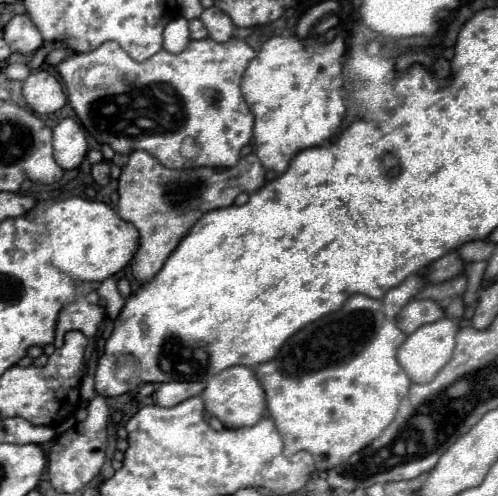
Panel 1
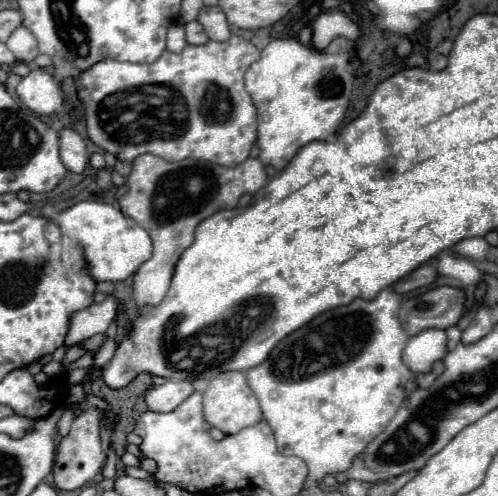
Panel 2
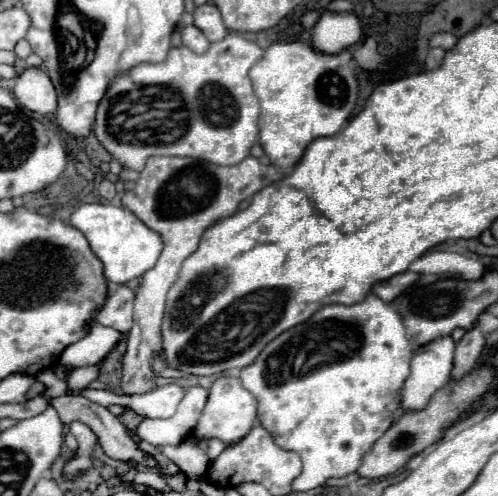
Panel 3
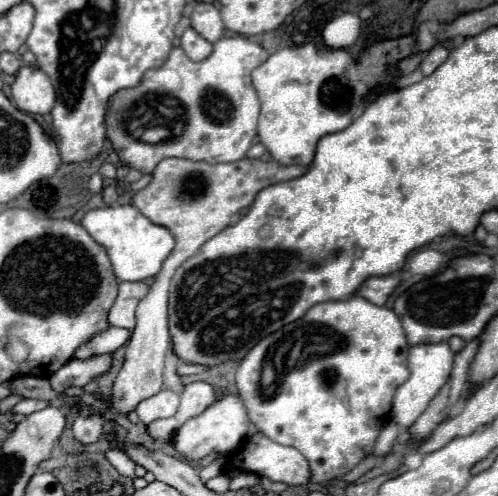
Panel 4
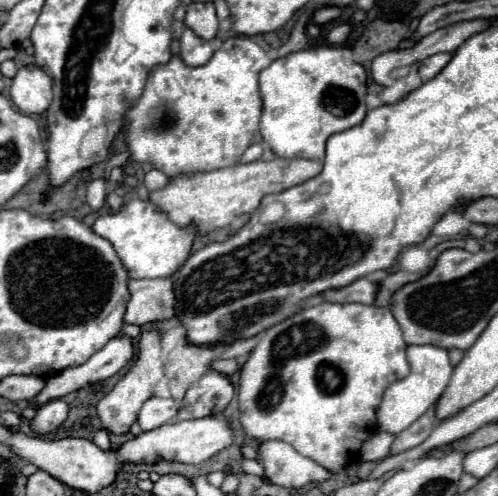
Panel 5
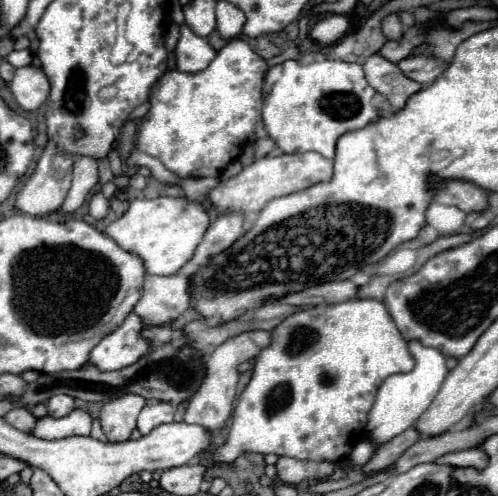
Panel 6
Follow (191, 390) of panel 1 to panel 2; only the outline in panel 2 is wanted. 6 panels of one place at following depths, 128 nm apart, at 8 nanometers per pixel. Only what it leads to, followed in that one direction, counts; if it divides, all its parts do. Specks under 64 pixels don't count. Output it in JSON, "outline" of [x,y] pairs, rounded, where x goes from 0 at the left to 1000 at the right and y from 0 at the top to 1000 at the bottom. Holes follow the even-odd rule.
{"outline":[[[337,766],[325,778],[309,778],[293,794],[297,827],[305,827],[305,831],[345,831],[390,786],[394,786],[390,774],[378,770],[378,766]]]}

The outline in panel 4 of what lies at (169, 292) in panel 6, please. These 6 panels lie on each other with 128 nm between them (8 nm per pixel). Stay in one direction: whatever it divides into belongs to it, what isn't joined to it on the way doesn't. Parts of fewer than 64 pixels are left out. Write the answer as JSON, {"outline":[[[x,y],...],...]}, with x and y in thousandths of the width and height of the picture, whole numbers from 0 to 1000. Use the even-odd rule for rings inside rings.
{"outline":[[[241,569],[237,597],[217,629],[217,653],[265,665],[273,653],[273,613],[293,597],[297,577],[289,569]]]}

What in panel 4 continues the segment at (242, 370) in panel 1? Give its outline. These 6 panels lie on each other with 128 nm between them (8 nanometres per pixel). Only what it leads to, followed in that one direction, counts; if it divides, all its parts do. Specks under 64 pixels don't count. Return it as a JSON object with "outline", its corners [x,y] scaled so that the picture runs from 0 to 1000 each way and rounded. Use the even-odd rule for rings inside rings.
{"outline":[[[450,790],[402,839],[382,843],[365,863],[357,863],[345,883],[345,895],[378,927],[402,927],[422,911],[442,911],[450,919],[466,919],[478,907],[478,899],[490,895],[498,859],[502,859],[502,851],[498,851],[498,831],[490,823],[490,806],[482,806],[478,794]]]}

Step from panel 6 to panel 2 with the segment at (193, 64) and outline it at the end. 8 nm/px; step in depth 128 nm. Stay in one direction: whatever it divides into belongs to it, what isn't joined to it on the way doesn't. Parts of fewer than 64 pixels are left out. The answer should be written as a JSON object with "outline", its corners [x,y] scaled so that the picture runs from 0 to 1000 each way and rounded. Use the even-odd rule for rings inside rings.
{"outline":[[[390,40],[390,44],[373,48],[373,81],[378,81],[378,89],[414,89],[418,73],[414,73],[410,56],[402,56],[402,48]]]}

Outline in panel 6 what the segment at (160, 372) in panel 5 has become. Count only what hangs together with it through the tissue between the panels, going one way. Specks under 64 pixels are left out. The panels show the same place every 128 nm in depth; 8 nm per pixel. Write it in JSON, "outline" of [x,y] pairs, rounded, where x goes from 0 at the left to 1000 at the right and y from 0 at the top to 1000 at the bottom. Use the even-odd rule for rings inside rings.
{"outline":[[[273,794],[237,798],[221,806],[201,827],[201,855],[221,891],[249,891],[273,863],[273,843],[293,819],[293,806]]]}

